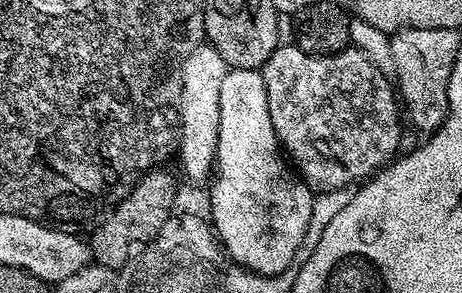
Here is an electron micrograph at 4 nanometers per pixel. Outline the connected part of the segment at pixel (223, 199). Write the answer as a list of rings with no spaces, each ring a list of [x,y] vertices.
[[[230,69],[221,76],[220,85],[220,133],[218,148],[214,151],[216,170],[210,187],[209,222],[221,246],[235,259],[237,266],[259,275],[280,275],[300,255],[300,248],[312,218],[315,192],[292,170],[284,158],[278,137],[272,127],[268,109],[268,93],[265,92],[261,70]]]

